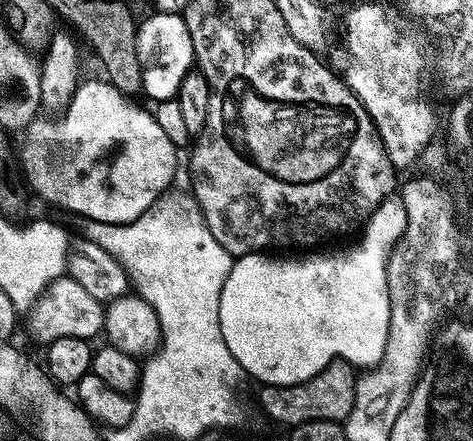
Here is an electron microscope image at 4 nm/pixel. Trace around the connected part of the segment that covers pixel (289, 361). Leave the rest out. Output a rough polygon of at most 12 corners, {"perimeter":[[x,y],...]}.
{"perimeter":[[400,196],[361,242],[243,253],[223,343],[262,386],[338,359],[372,367],[389,330]]}

